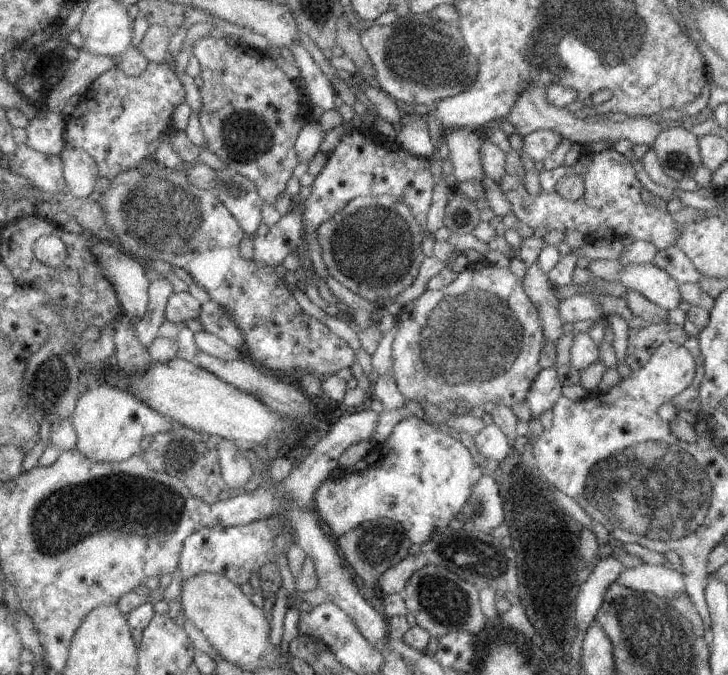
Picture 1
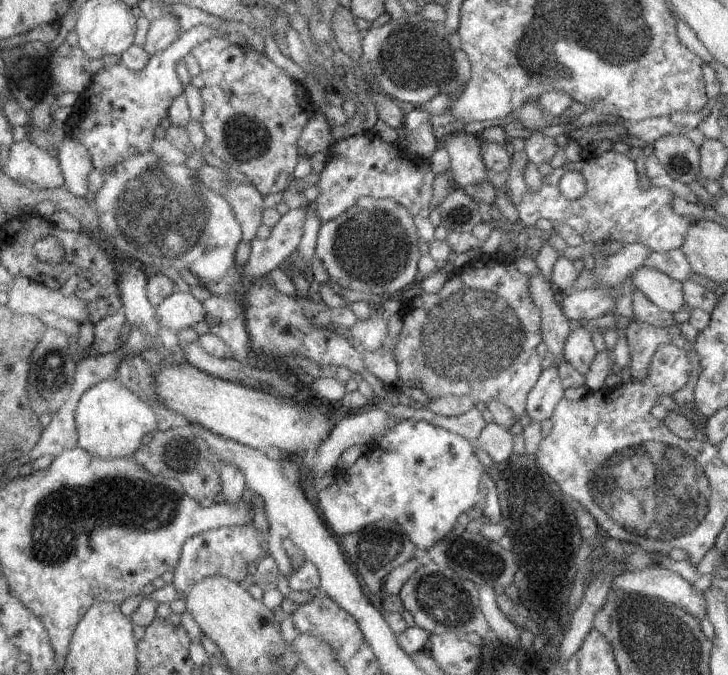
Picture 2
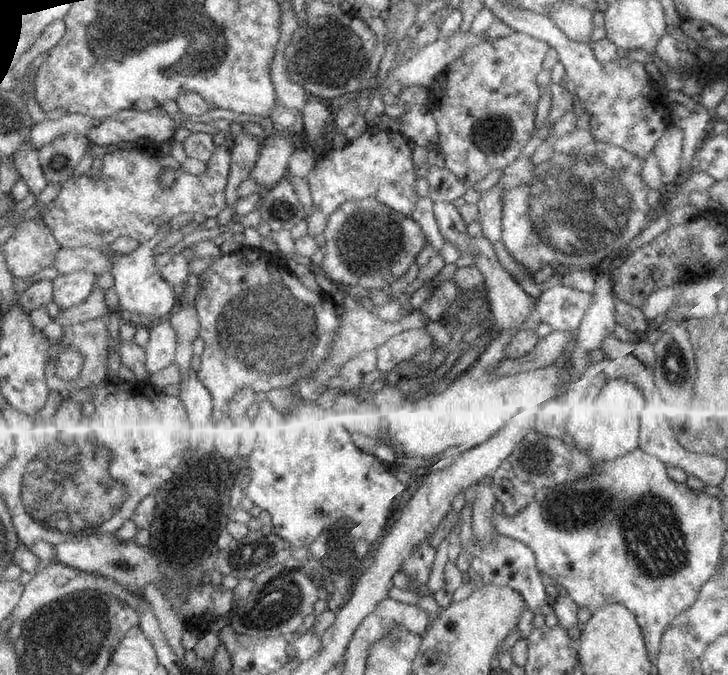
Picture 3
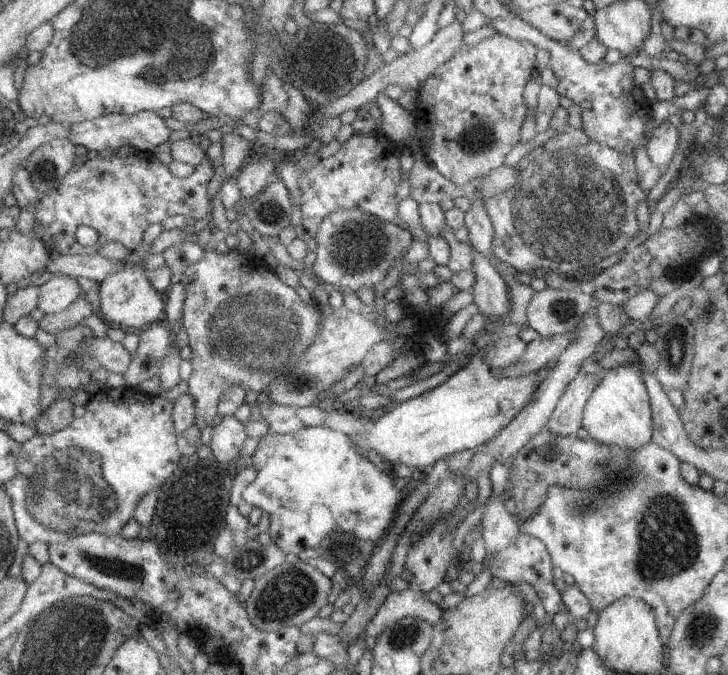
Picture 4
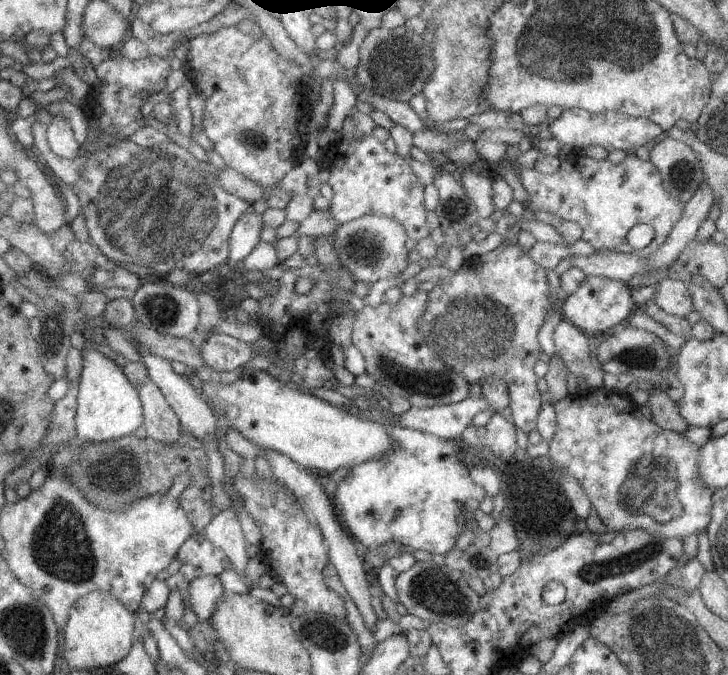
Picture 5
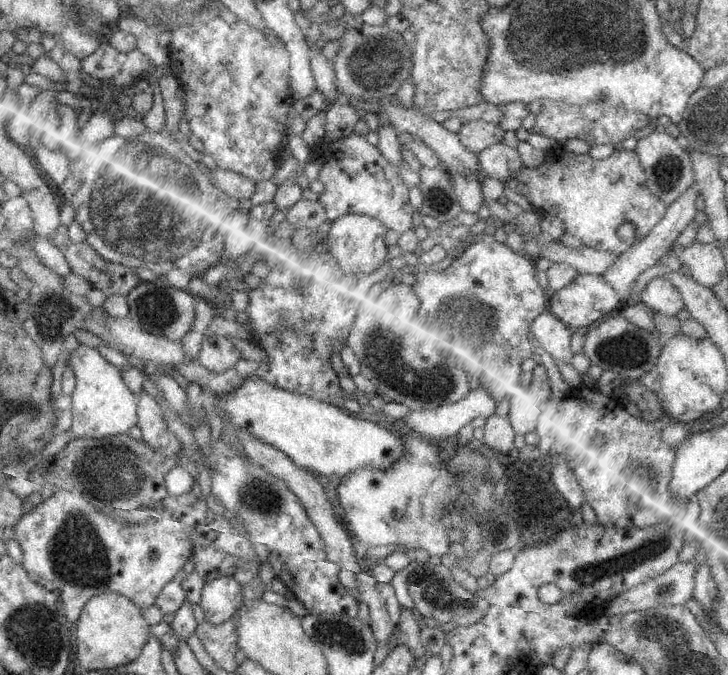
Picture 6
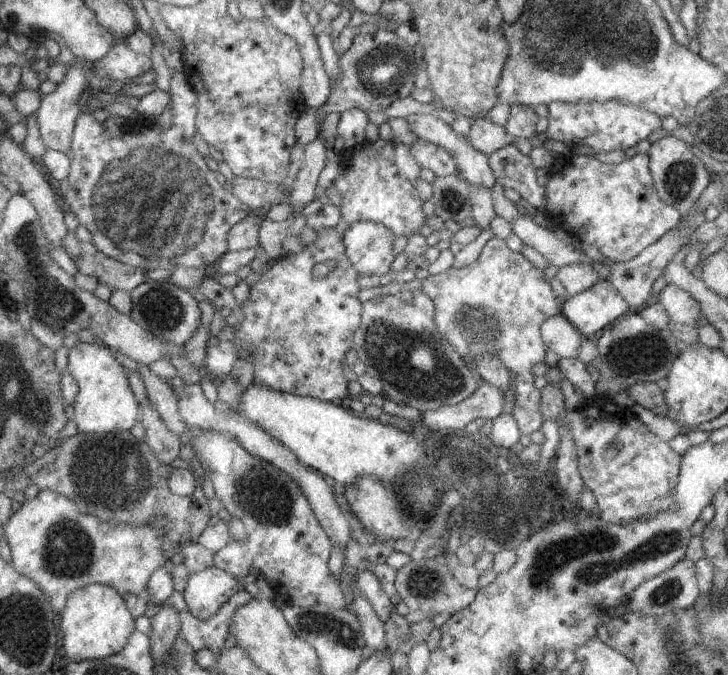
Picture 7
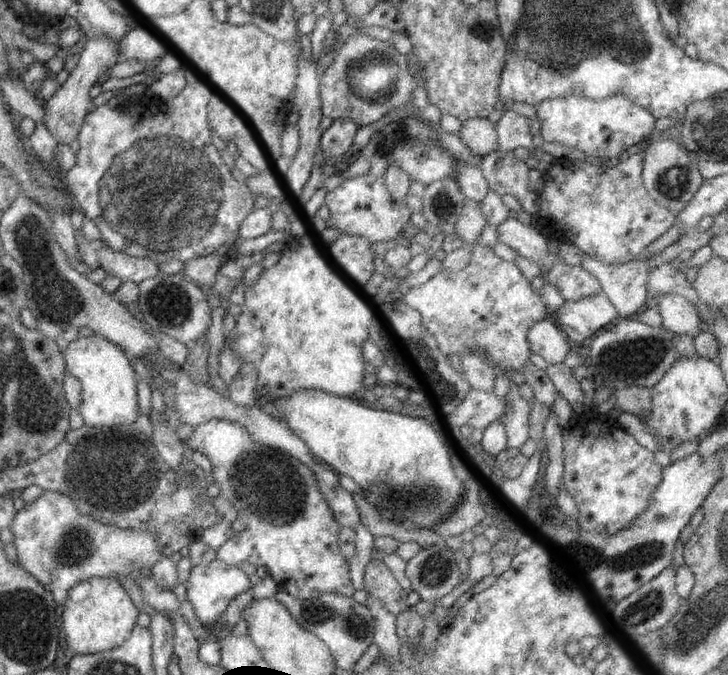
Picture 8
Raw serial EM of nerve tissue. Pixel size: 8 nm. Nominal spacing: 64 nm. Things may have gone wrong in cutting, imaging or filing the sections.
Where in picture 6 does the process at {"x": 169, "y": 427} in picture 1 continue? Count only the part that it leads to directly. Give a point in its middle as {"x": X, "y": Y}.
{"x": 104, "y": 406}

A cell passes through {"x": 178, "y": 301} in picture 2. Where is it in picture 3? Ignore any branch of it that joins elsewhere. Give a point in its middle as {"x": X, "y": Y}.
{"x": 562, "y": 309}

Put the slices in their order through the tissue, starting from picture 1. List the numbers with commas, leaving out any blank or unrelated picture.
1, 2, 3, 4, 5, 6, 7, 8

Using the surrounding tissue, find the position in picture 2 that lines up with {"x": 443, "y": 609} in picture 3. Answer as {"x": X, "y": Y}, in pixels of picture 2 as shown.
{"x": 272, "y": 604}

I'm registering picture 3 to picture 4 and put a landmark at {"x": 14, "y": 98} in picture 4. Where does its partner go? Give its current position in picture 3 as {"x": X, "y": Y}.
{"x": 26, "y": 93}

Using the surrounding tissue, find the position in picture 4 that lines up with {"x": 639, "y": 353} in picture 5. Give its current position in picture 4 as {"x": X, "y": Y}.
{"x": 88, "y": 353}

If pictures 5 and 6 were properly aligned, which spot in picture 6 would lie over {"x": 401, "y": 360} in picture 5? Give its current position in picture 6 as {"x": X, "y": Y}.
{"x": 397, "y": 361}

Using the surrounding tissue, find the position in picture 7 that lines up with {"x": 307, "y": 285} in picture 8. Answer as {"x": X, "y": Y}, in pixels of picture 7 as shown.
{"x": 292, "y": 297}

